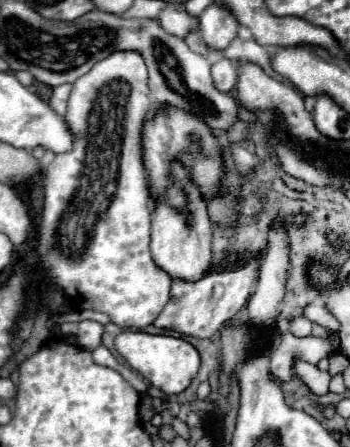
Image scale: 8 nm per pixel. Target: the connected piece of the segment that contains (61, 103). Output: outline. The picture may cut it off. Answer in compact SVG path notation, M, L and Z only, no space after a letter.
M59 85L53 89L53 95L49 99L49 105L55 113L63 115L65 113L65 105L67 105L67 99L69 99L69 93L71 93L71 85Z

